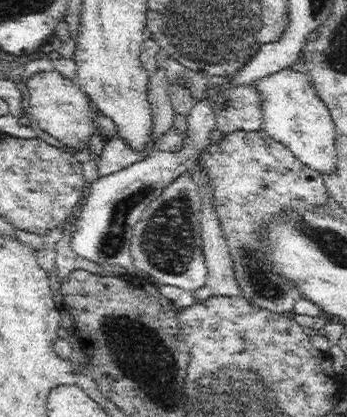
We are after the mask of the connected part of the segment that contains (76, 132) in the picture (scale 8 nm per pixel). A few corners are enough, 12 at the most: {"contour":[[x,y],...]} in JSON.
{"contour":[[56,70],[27,81],[37,126],[74,154],[98,133],[90,98]]}

